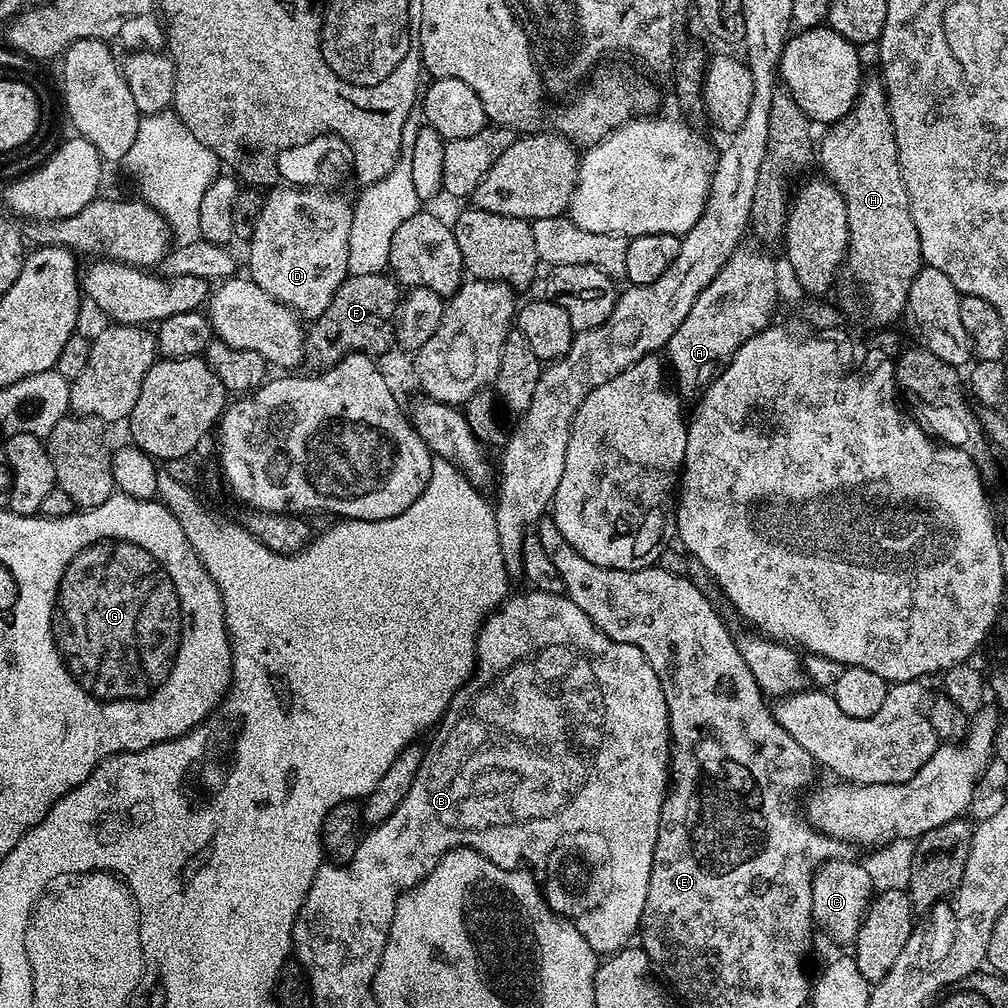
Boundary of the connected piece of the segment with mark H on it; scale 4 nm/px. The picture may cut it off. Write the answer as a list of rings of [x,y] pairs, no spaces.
[[[873,78],[873,80],[865,79],[860,85],[860,93],[856,99],[856,105],[847,112],[842,119],[836,124],[831,125],[827,129],[828,132],[824,137],[819,137],[818,140],[818,162],[820,158],[820,168],[825,177],[831,180],[839,192],[844,195],[844,201],[846,202],[846,214],[848,215],[848,254],[844,258],[844,263],[838,273],[838,287],[835,289],[835,299],[838,301],[838,307],[844,313],[845,317],[849,321],[861,320],[862,323],[868,327],[868,330],[887,329],[892,326],[896,319],[900,315],[905,315],[908,306],[908,291],[910,290],[911,283],[914,282],[915,276],[918,275],[922,267],[922,261],[920,258],[920,239],[918,238],[918,232],[914,226],[914,218],[912,217],[912,211],[910,210],[910,202],[908,201],[908,195],[906,194],[906,186],[904,185],[904,179],[902,178],[902,170],[900,169],[900,163],[898,162],[898,146],[896,145],[896,139],[894,138],[894,126],[892,125],[892,119],[888,113],[888,97],[884,95],[884,85],[879,79]]]

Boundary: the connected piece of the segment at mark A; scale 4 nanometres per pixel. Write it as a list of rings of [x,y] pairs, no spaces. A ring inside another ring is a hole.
[[[738,246],[722,270],[711,280],[710,285],[704,287],[694,300],[685,321],[678,326],[668,343],[666,354],[670,356],[678,384],[676,388],[683,399],[699,399],[701,393],[716,380],[717,374],[729,363],[741,345],[755,332],[760,332],[769,325],[777,292],[778,282],[773,260],[752,246]]]

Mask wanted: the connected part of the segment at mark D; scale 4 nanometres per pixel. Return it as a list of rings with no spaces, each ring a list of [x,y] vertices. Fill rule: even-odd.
[[[276,186],[264,196],[262,214],[258,214],[256,229],[248,248],[250,278],[277,302],[292,309],[300,318],[311,322],[317,320],[330,306],[338,286],[348,275],[348,243],[352,204],[328,190],[317,191],[317,196],[308,200],[308,212],[304,212],[304,192],[300,186]]]

